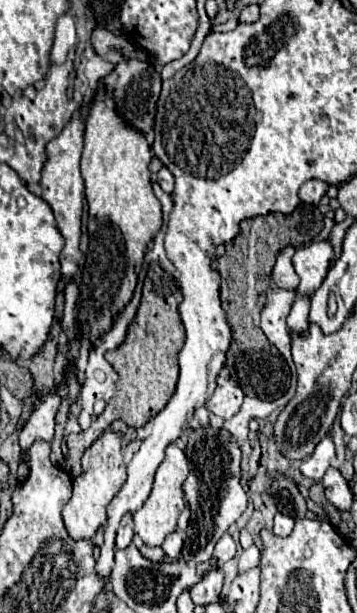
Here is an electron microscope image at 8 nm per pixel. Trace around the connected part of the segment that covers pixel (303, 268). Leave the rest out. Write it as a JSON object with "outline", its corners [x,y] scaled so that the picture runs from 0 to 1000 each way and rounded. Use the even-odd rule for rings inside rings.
{"outline":[[[922,390],[877,393],[860,403],[838,405],[821,418],[826,444],[843,454],[838,463],[838,483],[871,486],[877,476],[905,463],[916,450],[916,437],[927,431],[933,405]]]}

